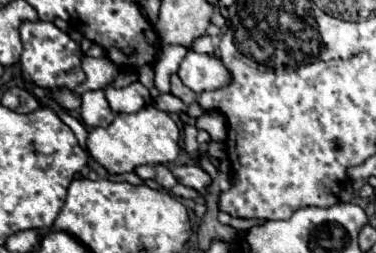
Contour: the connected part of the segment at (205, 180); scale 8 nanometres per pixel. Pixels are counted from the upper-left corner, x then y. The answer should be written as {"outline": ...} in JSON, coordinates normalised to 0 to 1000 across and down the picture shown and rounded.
{"outline":[[[449,644],[449,668],[460,668],[460,692],[476,723],[513,739],[524,755],[540,755],[540,739],[551,739],[561,723],[561,700],[524,652],[471,652],[471,644]]]}

